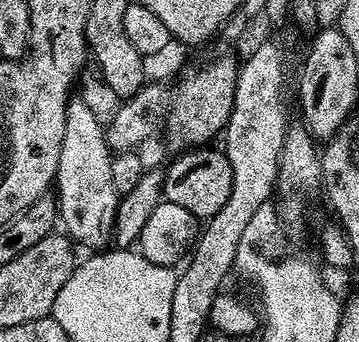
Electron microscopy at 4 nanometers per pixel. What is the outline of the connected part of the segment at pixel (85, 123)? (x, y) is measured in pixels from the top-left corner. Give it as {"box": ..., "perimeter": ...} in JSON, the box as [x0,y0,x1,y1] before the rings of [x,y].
{"box":[53,97,121,249],"perimeter":[[[79,97],[72,98],[71,102],[67,104],[67,112],[65,113],[65,137],[61,141],[61,161],[57,165],[53,191],[56,191],[54,194],[57,196],[58,222],[61,224],[62,230],[80,248],[83,246],[95,247],[91,249],[103,249],[112,242],[115,229],[115,214],[119,208],[119,200],[121,198],[117,193],[117,189],[113,189],[112,158],[113,152],[107,146],[104,124],[102,122],[99,124],[99,119],[95,116],[94,109],[83,99],[79,99]]]}

